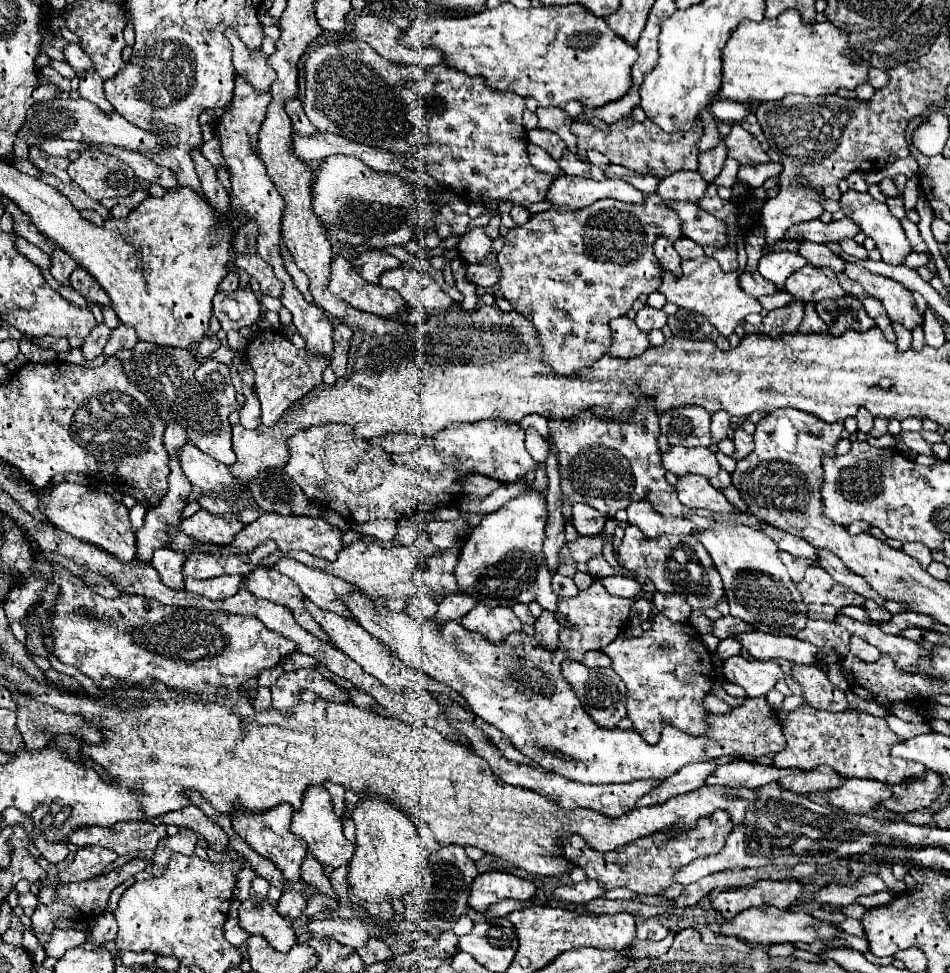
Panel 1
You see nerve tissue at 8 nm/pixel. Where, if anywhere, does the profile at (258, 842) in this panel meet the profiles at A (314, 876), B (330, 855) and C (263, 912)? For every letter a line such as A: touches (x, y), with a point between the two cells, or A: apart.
A: touches (301, 865)
B: touches (296, 834)
C: apart

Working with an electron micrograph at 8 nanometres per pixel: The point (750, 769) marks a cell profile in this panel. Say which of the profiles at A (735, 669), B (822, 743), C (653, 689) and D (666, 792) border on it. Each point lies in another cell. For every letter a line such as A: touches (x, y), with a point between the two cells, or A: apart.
A: apart
B: touches (781, 768)
C: apart
D: touches (710, 774)

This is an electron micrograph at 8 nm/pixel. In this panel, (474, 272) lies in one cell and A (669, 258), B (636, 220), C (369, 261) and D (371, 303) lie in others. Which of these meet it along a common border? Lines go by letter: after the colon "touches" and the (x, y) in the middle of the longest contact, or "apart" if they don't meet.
A: apart
B: touches (498, 276)
C: apart
D: apart

